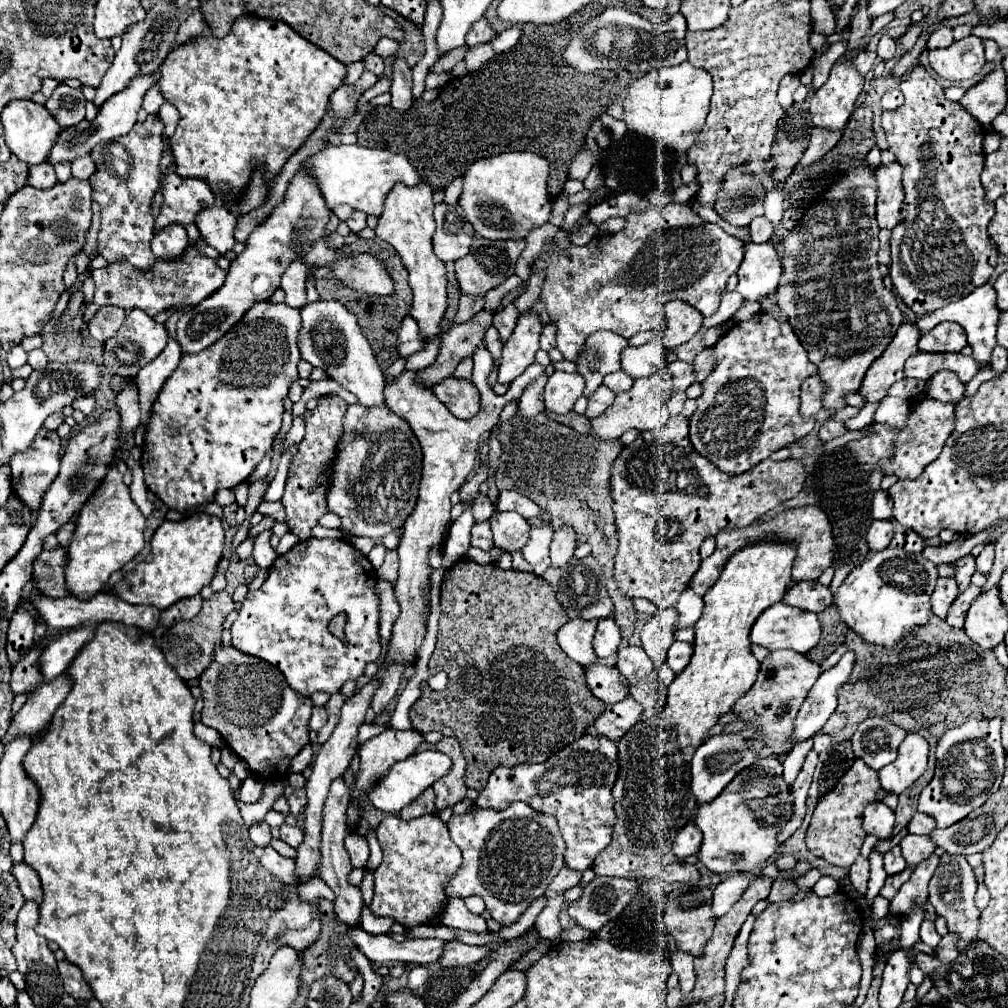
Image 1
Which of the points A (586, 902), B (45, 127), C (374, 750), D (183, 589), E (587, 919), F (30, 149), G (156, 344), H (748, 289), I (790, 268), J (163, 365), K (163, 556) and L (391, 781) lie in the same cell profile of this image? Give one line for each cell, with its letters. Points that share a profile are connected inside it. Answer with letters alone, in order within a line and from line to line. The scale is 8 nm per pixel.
A E
B F
C
D K
G
H
I
J
L

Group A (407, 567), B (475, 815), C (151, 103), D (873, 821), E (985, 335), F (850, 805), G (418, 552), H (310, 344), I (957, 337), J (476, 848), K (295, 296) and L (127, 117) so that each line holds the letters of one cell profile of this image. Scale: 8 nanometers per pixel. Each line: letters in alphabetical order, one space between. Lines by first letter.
A G
B J
C
D
E
F
H
I
K
L

